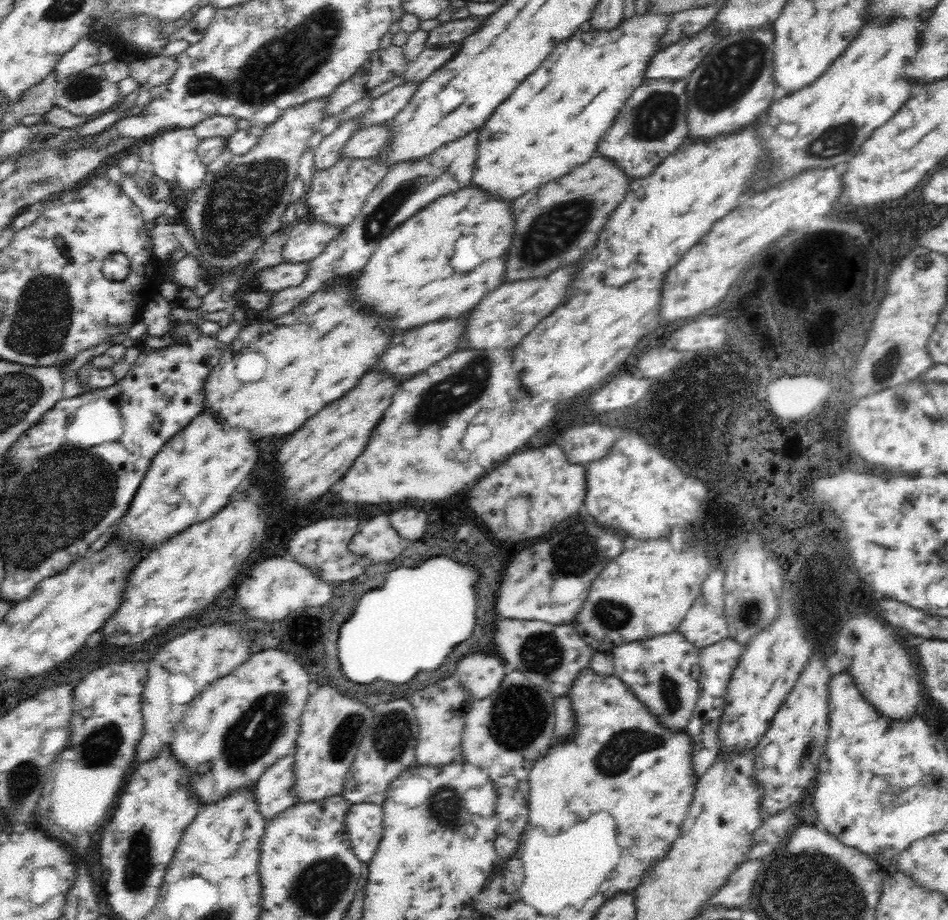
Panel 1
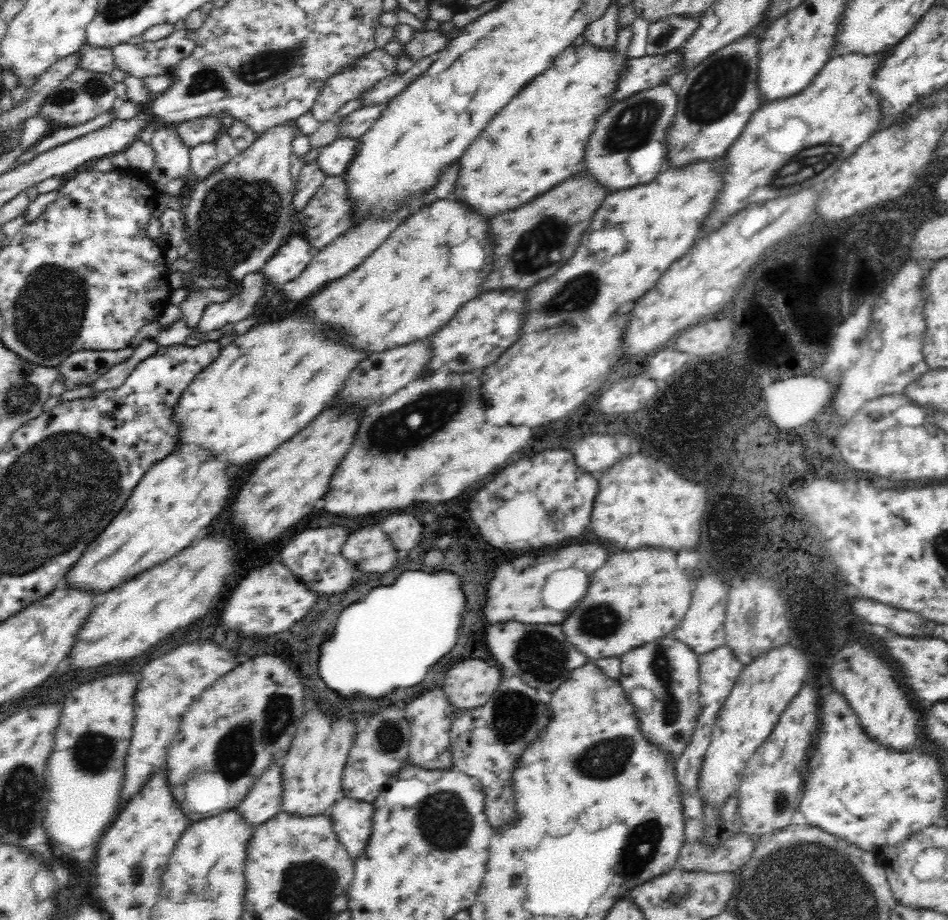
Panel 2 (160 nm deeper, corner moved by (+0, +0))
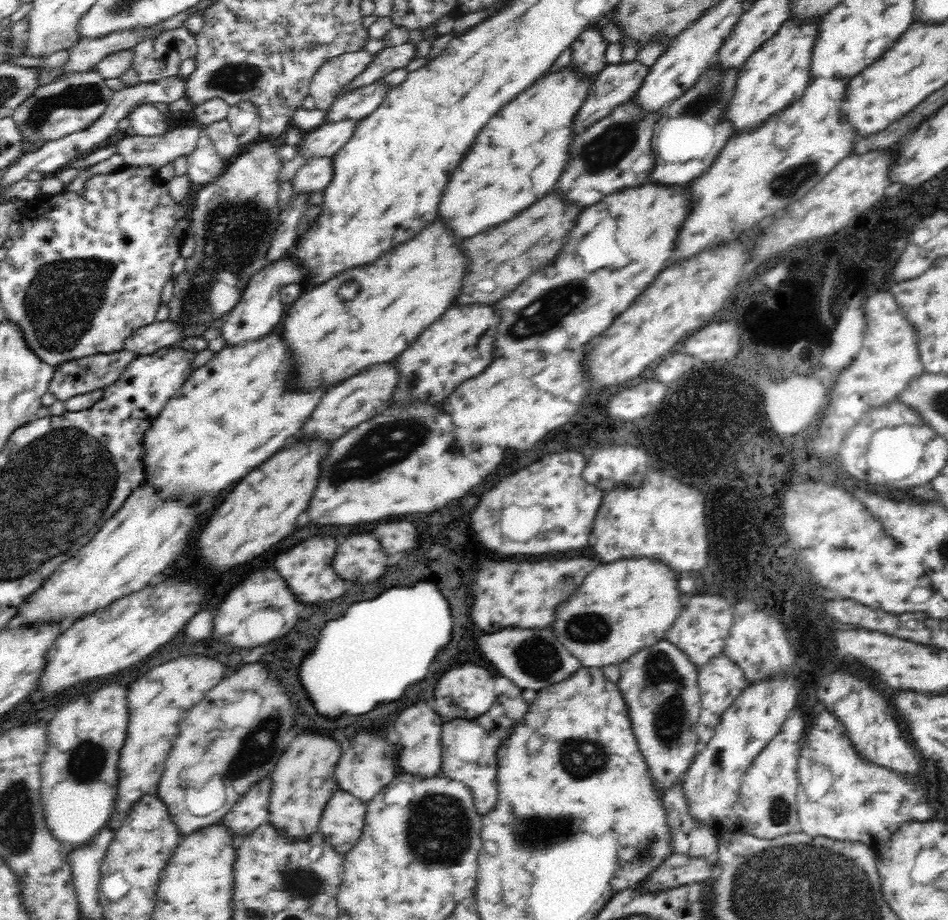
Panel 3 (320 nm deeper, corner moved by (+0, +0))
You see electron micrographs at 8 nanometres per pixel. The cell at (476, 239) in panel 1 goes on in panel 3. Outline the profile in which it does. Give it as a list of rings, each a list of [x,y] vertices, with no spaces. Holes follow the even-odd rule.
[[[436,218],[434,222],[426,224],[416,238],[394,246],[392,250],[378,256],[372,264],[344,270],[322,286],[312,288],[304,296],[301,294],[300,300],[292,304],[288,318],[284,320],[284,338],[296,352],[302,380],[308,386],[316,386],[318,382],[334,384],[356,374],[360,368],[376,362],[388,362],[408,350],[416,338],[456,304],[458,296],[462,294],[464,280],[472,270],[472,266],[464,266],[462,258],[466,258],[466,252],[460,246],[462,242],[464,238],[452,234],[450,226],[442,218]],[[348,282],[358,286],[358,294],[352,300],[344,300],[338,294],[340,288]]]

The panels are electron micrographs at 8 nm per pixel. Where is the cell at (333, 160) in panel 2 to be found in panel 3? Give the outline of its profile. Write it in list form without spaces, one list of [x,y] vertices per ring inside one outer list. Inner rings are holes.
[[[316,156],[316,158],[310,158],[293,178],[292,190],[294,193],[324,191],[328,184],[332,182],[332,179],[334,179],[334,174],[334,156]]]

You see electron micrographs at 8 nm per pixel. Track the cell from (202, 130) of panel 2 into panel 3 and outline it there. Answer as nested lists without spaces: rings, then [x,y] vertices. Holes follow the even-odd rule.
[[[193,121],[192,124],[180,124],[180,126],[169,131],[162,137],[148,137],[141,135],[129,136],[120,140],[116,144],[97,149],[95,152],[82,159],[81,162],[76,162],[76,164],[72,164],[72,166],[87,168],[103,162],[110,158],[112,154],[120,154],[122,155],[122,158],[124,158],[126,166],[142,167],[146,169],[150,168],[159,171],[160,168],[164,168],[164,166],[168,166],[168,164],[172,164],[172,162],[174,163],[178,156],[188,157],[197,148],[201,134],[200,127],[200,122]]]

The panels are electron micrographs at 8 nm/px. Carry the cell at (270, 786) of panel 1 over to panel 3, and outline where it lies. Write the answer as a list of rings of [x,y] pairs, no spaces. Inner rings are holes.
[[[264,776],[227,812],[222,822],[238,839],[244,838],[258,826],[269,822],[272,777]]]

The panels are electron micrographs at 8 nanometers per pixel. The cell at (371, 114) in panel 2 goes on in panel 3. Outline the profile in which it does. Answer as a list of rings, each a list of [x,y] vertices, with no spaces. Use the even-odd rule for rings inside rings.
[[[345,118],[317,127],[303,139],[299,153],[308,160],[316,156],[336,155],[354,137],[358,122],[360,119]]]

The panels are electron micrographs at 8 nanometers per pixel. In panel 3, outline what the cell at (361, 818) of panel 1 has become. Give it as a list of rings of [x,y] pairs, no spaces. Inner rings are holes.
[[[339,790],[330,798],[321,821],[319,831],[334,845],[339,853],[350,852],[362,836],[366,820],[367,803]]]

